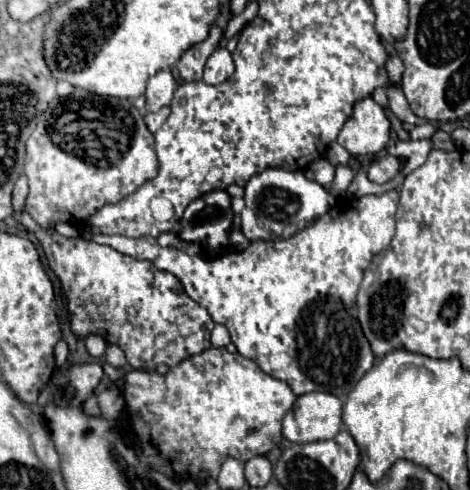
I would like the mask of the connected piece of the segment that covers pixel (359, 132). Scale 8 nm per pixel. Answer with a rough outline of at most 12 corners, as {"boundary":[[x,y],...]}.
{"boundary":[[374,99],[354,105],[338,143],[352,155],[376,155],[390,121]]}

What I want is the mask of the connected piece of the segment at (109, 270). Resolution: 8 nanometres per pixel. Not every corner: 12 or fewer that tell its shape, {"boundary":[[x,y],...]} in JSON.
{"boundary":[[36,233],[76,335],[134,369],[212,347],[172,273],[108,245]]}

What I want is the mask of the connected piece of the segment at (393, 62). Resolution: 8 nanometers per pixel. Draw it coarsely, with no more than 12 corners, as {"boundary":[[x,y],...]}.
{"boundary":[[388,57],[386,71],[392,83],[400,83],[404,65],[398,57]]}

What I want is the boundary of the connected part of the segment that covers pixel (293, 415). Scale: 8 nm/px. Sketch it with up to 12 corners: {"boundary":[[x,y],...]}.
{"boundary":[[300,395],[282,421],[292,443],[334,439],[342,427],[336,395]]}

